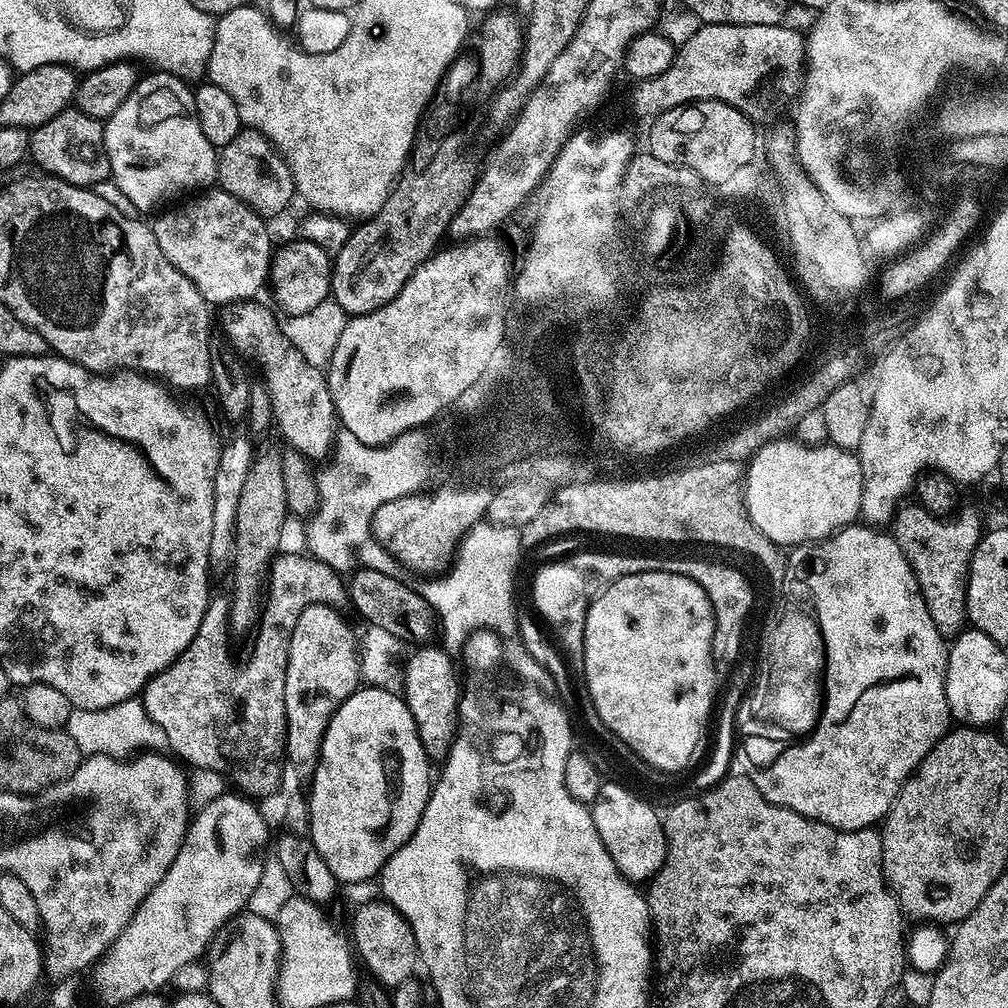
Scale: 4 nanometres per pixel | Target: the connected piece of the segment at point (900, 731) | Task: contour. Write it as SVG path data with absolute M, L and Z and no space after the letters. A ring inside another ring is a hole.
M857 522L841 528L839 532L828 537L827 540L813 542L807 546L796 546L791 549L790 560L796 563L798 571L804 575L808 588L812 591L811 607L820 611L819 620L824 620L824 633L828 636L828 712L824 712L824 724L820 724L820 732L804 744L804 748L792 748L776 768L768 768L768 772L747 774L750 782L758 786L758 790L770 802L783 808L794 810L811 820L829 824L840 828L844 832L853 832L859 828L870 828L879 825L892 809L896 795L900 793L901 786L908 781L909 776L930 754L930 750L938 741L950 731L950 713L946 702L946 666L948 665L948 649L945 637L938 634L938 626L930 618L930 610L926 610L926 602L920 593L918 582L898 546L895 535L884 533L872 526L865 526Z

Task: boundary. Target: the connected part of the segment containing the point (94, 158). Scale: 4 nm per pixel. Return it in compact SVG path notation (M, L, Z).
M69 106L60 112L56 117L50 118L44 125L38 125L37 128L31 129L30 146L28 155L31 163L36 163L41 173L49 176L56 176L59 180L70 182L79 188L92 188L98 182L109 179L112 171L108 155L104 149L104 126L103 123L94 118L90 118L85 112L80 111L75 106Z

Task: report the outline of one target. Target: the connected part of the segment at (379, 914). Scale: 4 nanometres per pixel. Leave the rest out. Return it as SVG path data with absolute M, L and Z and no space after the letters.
M383 898L366 901L353 914L350 940L359 963L364 963L368 967L367 975L389 990L393 990L400 982L412 978L416 972L415 968L418 968L414 930L408 925L407 918Z

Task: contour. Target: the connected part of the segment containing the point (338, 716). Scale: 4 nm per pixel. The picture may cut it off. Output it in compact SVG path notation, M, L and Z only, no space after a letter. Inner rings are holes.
M360 686L344 702L342 702L337 712L330 718L328 727L326 727L325 736L322 738L320 761L317 764L316 773L313 774L310 783L312 796L307 797L308 813L310 814L310 839L312 845L322 854L326 866L335 874L337 881L344 884L360 884L363 880L379 877L381 868L386 861L396 853L403 844L418 830L418 822L426 810L428 796L432 792L434 783L434 774L428 770L430 761L425 753L422 742L418 738L418 730L414 726L414 718L408 709L408 703L404 700L403 695L395 696L387 693L386 690L373 688L369 686Z

